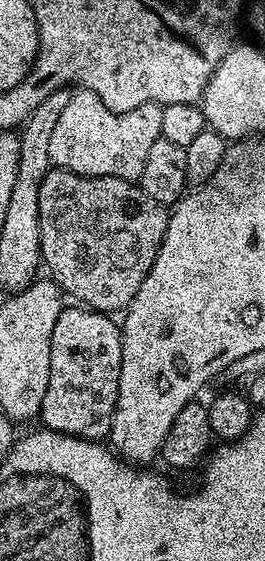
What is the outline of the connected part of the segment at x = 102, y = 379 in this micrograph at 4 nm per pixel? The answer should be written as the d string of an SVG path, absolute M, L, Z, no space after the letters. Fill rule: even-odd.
M82 305L64 306L63 312L57 317L57 325L53 325L53 341L49 349L49 389L45 389L45 401L41 401L38 418L43 419L42 426L49 431L60 431L62 435L75 435L78 439L102 440L111 434L111 422L115 416L115 406L119 396L121 381L121 353L123 352L123 333L118 322L115 323L110 314L102 311L92 311Z

